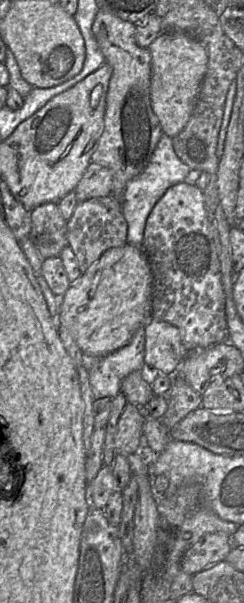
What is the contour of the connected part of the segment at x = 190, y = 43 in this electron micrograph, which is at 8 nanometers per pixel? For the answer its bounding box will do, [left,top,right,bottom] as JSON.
[148,31,208,138]

